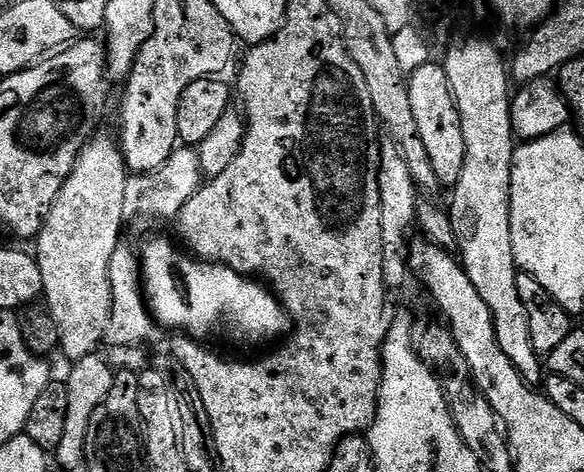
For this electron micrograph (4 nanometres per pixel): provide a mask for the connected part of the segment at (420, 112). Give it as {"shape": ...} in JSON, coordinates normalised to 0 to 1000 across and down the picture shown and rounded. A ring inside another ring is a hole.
{"shape":[[[747,131],[717,140],[717,148],[699,155],[697,176],[704,235],[711,239],[711,261],[717,265],[717,292],[724,292],[724,309],[738,333],[738,352],[745,352],[750,392],[779,392],[786,386],[786,369],[793,369],[796,303],[793,267],[786,258],[786,233],[779,225],[779,208],[772,199],[760,142]]]}

